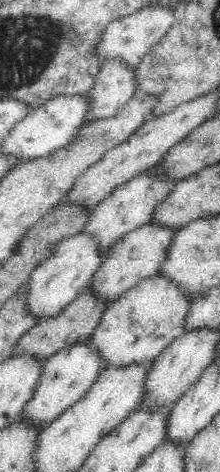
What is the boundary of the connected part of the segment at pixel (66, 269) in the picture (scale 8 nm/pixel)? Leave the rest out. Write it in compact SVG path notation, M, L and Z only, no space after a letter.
M81 232L59 241L50 256L31 269L23 283L20 291L23 294L23 311L36 321L60 315L68 304L88 288L91 277L98 269L103 258L97 252L97 243L93 237Z

